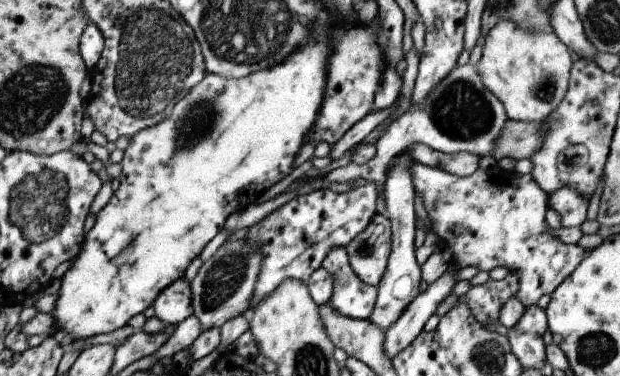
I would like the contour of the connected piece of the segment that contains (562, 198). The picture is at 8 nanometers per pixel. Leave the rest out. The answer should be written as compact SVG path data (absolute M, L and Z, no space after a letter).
M560 188L548 196L547 204L560 217L562 227L578 227L585 220L588 199L570 188Z

